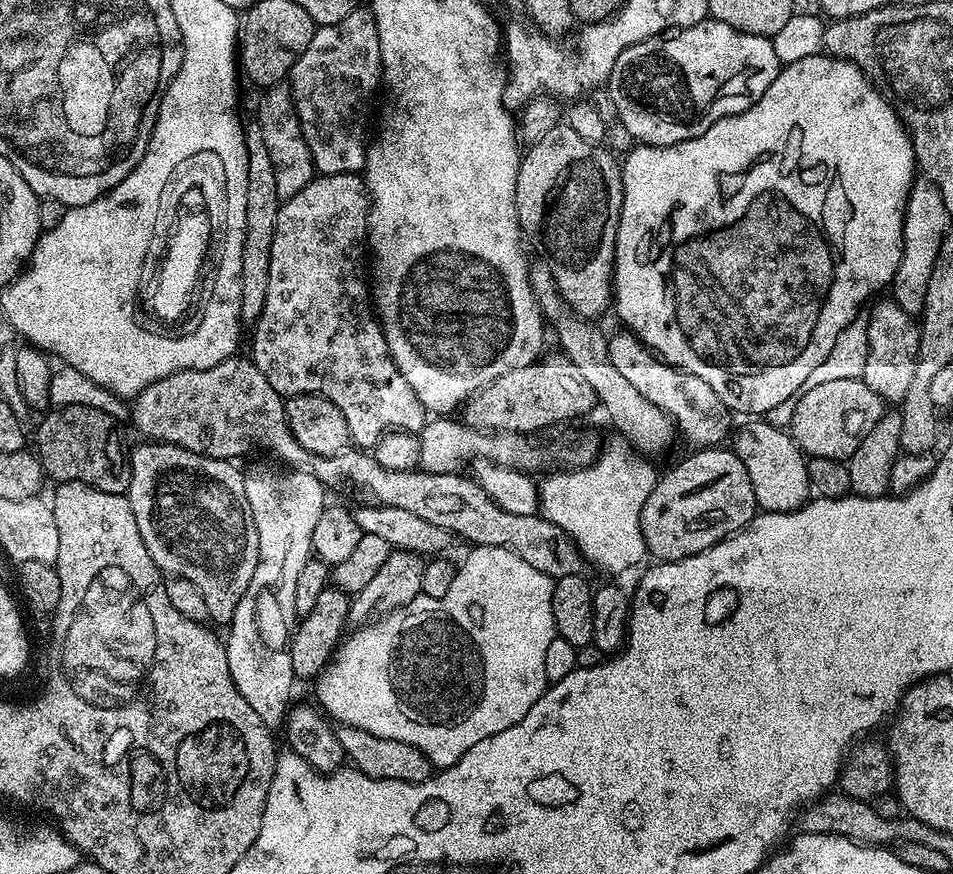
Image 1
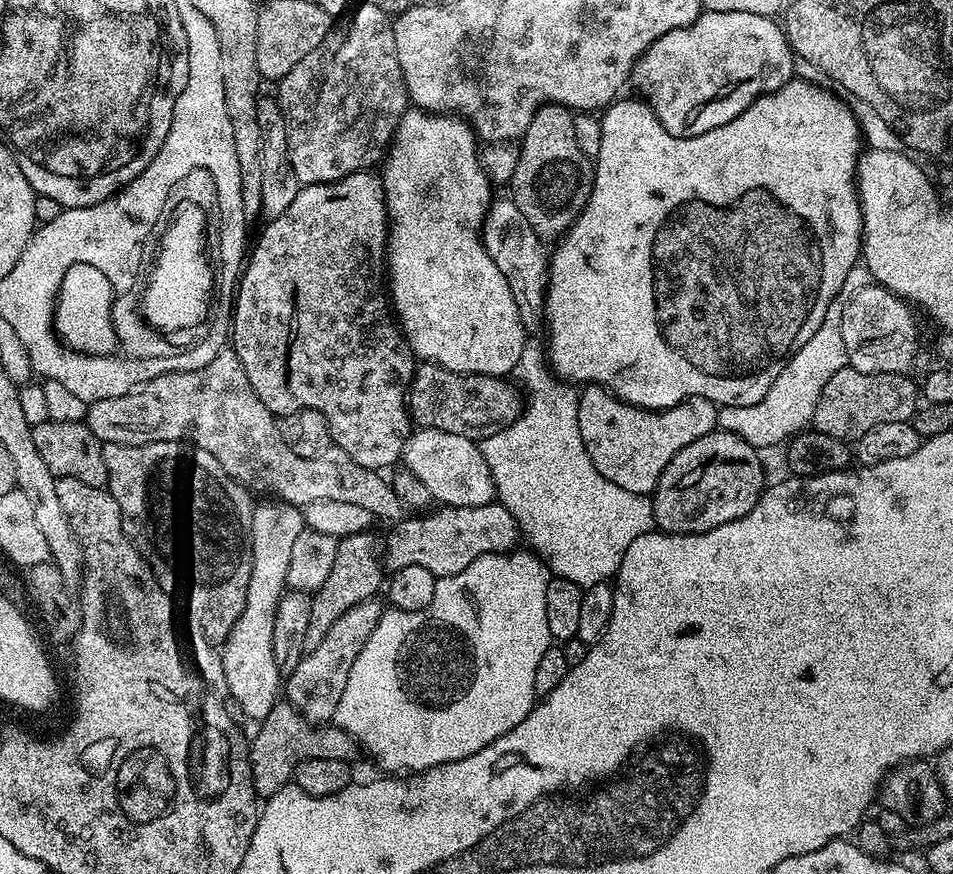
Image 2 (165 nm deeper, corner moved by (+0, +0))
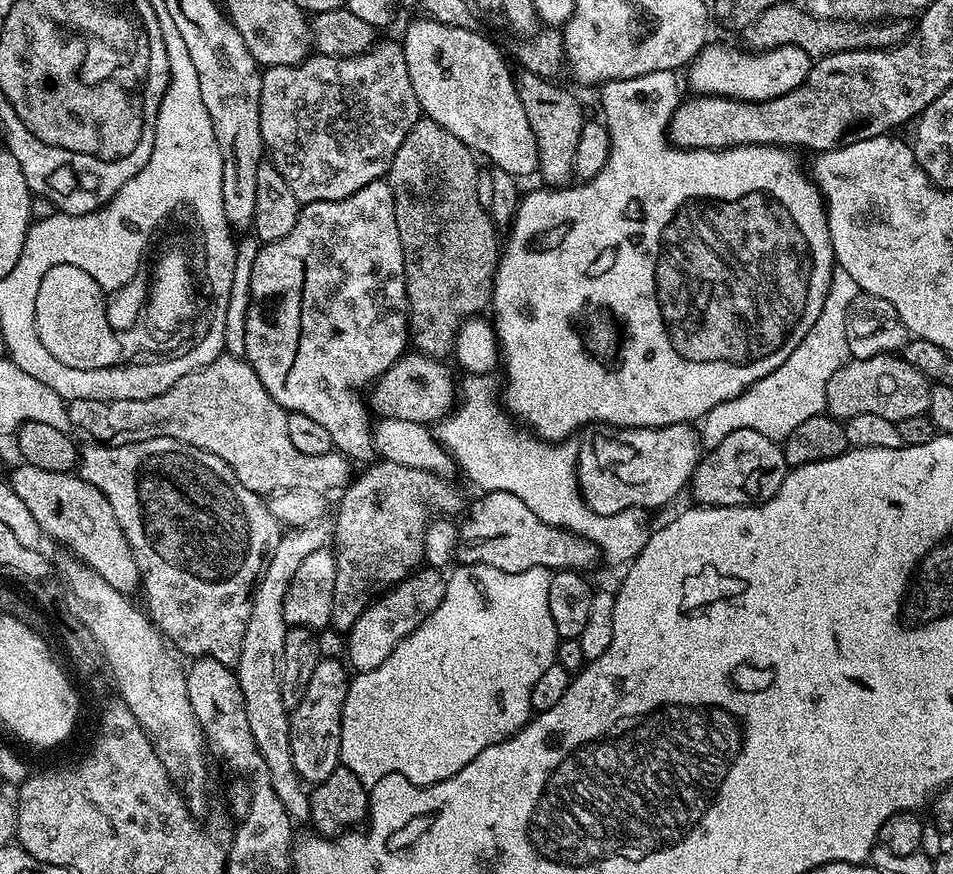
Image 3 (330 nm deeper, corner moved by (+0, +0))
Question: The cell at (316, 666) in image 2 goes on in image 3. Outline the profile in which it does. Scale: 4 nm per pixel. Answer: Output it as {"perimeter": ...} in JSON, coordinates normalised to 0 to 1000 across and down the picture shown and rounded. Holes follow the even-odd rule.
{"perimeter":[[[337,753],[332,759],[317,803],[313,803],[313,808],[304,815],[304,863],[308,863],[308,881],[323,899],[342,895],[342,890],[346,890],[346,886],[358,878],[359,812],[365,793],[367,769],[362,756],[357,755]]]}

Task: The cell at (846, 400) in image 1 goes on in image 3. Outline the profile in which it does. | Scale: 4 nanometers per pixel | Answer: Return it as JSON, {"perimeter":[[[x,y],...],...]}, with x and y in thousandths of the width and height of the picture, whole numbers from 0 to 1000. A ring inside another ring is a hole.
{"perimeter":[[[943,406],[918,407],[909,412],[894,410],[882,421],[875,423],[871,437],[867,439],[867,460],[865,465],[868,475],[882,483],[892,478],[900,478],[900,474],[921,474],[921,478],[942,482],[946,478],[971,475],[974,470],[977,445],[976,436]]]}

